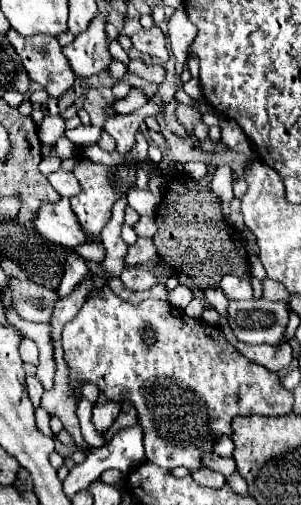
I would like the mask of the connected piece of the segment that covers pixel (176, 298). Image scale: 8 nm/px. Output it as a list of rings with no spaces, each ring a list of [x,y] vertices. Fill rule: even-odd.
[[[178,286],[176,290],[168,290],[168,300],[172,306],[186,308],[188,302],[192,300],[192,290],[188,290],[186,286]]]

